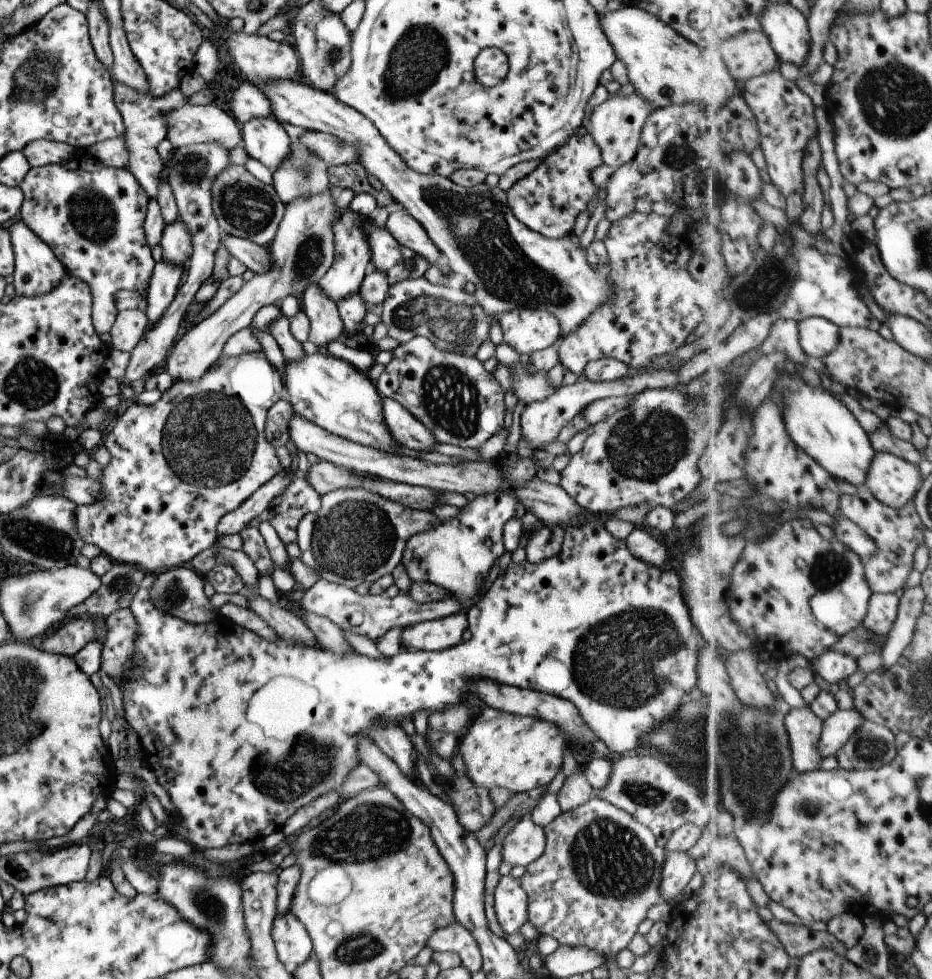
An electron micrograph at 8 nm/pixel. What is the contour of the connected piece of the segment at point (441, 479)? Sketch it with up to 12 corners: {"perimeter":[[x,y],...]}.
{"perimeter":[[292,414],[304,454],[356,473],[476,495],[508,490],[497,462],[428,464]]}

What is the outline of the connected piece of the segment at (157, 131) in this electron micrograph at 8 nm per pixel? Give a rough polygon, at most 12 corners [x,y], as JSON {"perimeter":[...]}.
{"perimeter":[[113,81],[122,115],[128,172],[157,198],[165,161],[156,147],[166,116],[189,98],[162,97]]}

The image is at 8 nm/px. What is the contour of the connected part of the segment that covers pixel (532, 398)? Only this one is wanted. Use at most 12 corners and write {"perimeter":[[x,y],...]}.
{"perimeter":[[526,358],[514,370],[498,362],[492,371],[505,394],[528,406],[561,387],[548,382],[546,370],[530,374]]}

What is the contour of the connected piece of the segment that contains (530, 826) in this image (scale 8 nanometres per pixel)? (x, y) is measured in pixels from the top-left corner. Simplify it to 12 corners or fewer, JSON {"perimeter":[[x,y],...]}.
{"perimeter":[[524,816],[502,840],[502,858],[528,866],[544,854],[543,827]]}

